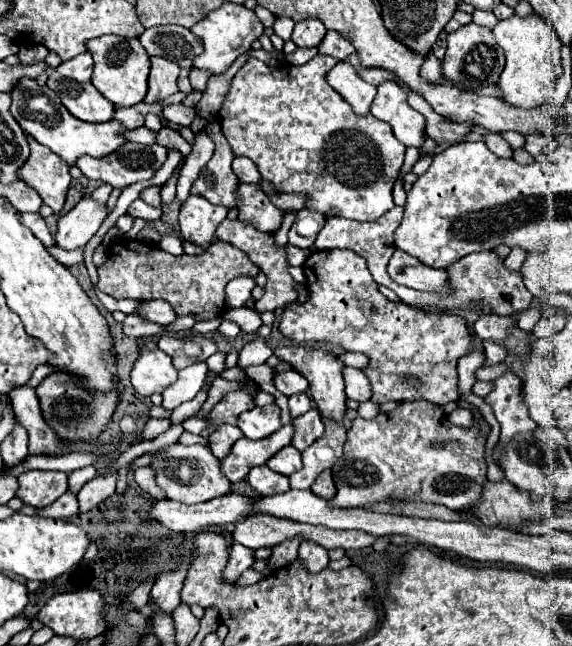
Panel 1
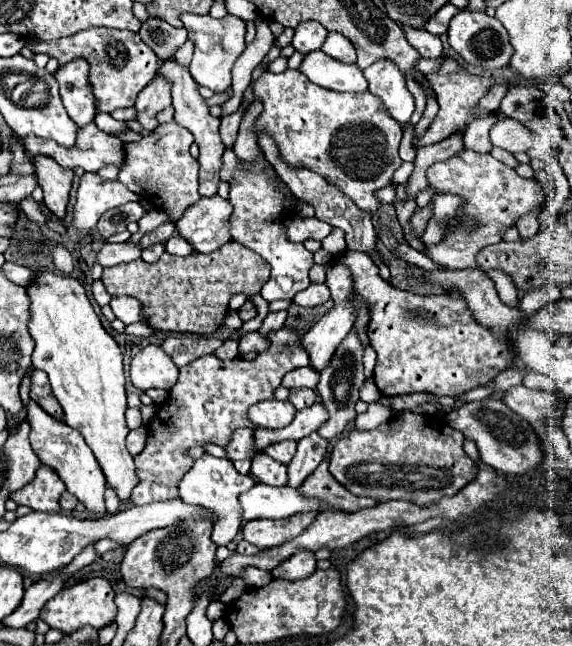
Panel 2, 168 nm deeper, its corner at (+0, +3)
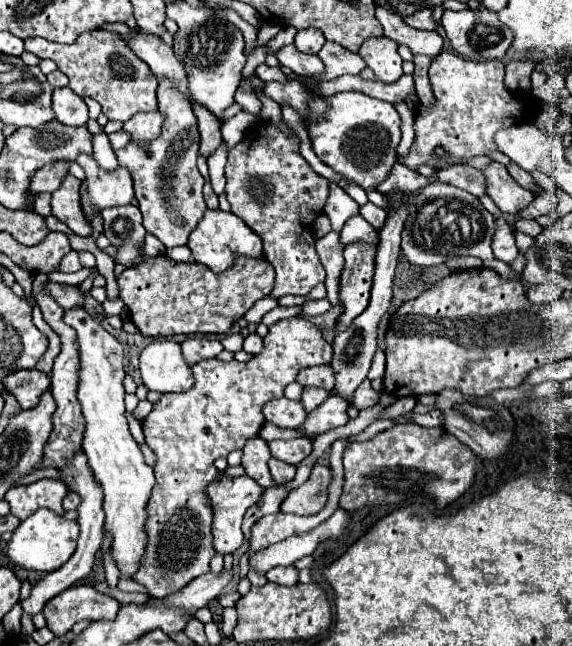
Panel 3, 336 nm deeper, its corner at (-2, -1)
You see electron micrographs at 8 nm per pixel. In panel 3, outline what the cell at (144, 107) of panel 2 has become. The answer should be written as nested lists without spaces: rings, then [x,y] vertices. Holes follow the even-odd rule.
[[[160,111],[136,113],[132,119],[128,119],[124,123],[122,131],[128,133],[130,141],[134,141],[134,143],[150,143],[150,141],[154,141],[154,137],[158,137],[162,123],[164,123],[164,119],[162,119]]]

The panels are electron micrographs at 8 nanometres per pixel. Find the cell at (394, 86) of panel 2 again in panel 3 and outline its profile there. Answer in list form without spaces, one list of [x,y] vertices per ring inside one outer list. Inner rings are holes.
[[[380,37],[380,39],[366,39],[360,47],[360,57],[368,63],[368,67],[376,73],[378,81],[398,81],[402,77],[402,57],[396,51],[398,43]]]

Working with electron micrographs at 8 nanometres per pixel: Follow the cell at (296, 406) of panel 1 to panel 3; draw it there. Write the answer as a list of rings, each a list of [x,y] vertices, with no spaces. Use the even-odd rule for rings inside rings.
[[[304,387],[304,393],[302,393],[302,405],[308,409],[308,411],[312,411],[312,409],[316,409],[322,401],[326,401],[330,397],[330,391],[326,391],[326,389],[318,389],[318,387]]]

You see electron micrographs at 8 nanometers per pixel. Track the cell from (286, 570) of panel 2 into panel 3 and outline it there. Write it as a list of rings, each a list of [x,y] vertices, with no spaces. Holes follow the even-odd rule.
[[[274,567],[266,573],[266,579],[278,585],[296,585],[298,583],[298,569],[296,567]]]

